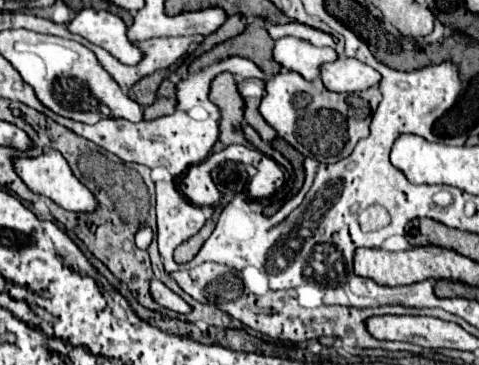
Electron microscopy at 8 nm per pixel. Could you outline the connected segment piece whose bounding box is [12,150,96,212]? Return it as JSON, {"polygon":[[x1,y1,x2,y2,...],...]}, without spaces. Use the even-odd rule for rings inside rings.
{"polygon":[[50,150,50,152,44,152,36,158,14,158,12,160,14,164,14,170,16,174,20,176,20,180,28,186,30,192,34,194,42,194,50,200,54,200,58,206,62,206,64,210,74,210,74,212,90,212,96,208,96,200,94,200,94,194,78,182,78,178,70,172,66,160,62,158,60,152,56,150]]}

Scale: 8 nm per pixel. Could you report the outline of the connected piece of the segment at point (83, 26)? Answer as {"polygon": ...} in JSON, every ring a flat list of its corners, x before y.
{"polygon":[[86,8,86,10,78,12,76,18,68,22,68,30,72,34,78,34,84,40,104,48,122,64,134,66,142,58,140,50,134,48,134,44,126,38,124,22,106,10,94,12,92,8]]}

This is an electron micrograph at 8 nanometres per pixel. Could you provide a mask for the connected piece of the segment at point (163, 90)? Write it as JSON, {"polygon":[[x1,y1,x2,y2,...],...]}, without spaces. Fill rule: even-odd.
{"polygon":[[166,78,166,80,162,80,162,84,156,92,154,104,144,108,144,120,154,120,160,116,166,116,172,110,174,110,174,80]]}

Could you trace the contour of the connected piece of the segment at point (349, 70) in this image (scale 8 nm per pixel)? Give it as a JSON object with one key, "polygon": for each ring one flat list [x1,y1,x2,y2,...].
{"polygon":[[338,56,334,62,322,64,320,78,330,92,362,92,380,82,380,74,356,58]]}

